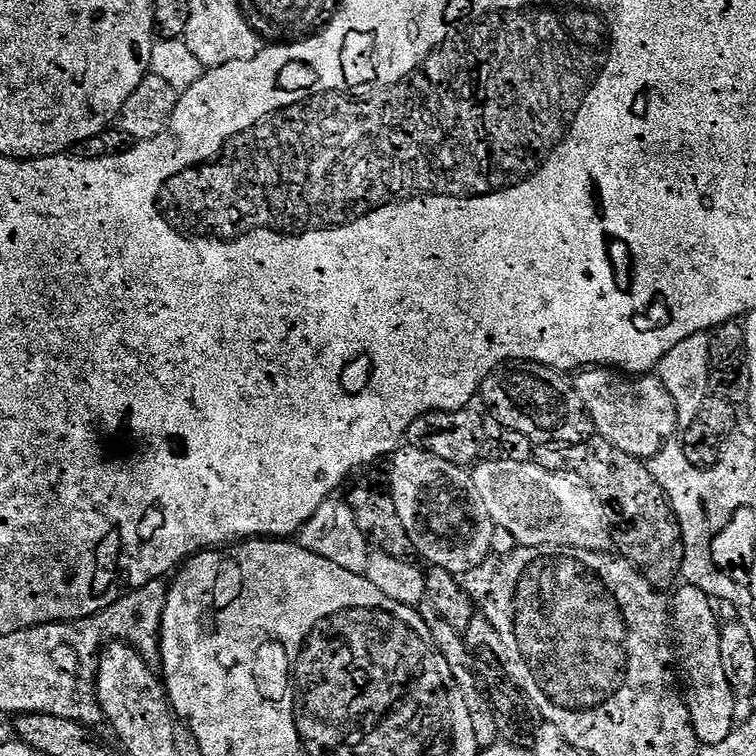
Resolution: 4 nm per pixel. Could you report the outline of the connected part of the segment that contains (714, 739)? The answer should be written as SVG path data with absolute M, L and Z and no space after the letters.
M681 583L675 589L676 597L670 600L670 620L674 625L674 644L678 649L678 664L684 667L688 675L686 699L696 738L701 745L722 742L737 727L736 704L738 697L726 680L726 670L722 668L722 650L720 649L721 621L716 621L716 612L712 609L714 600L698 586Z

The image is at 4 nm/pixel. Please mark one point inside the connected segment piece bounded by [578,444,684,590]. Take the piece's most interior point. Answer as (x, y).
(648, 533)

